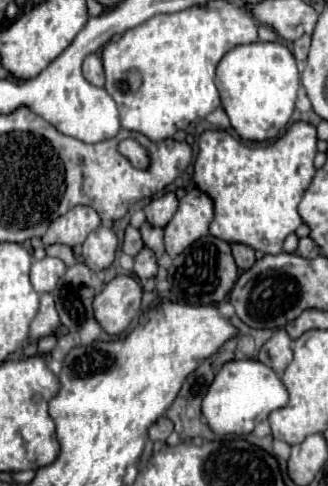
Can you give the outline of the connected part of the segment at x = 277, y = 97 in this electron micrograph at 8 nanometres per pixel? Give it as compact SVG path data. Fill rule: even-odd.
M253 42L235 46L221 58L215 84L235 132L243 140L269 140L285 128L295 110L299 70L291 50L283 42Z

